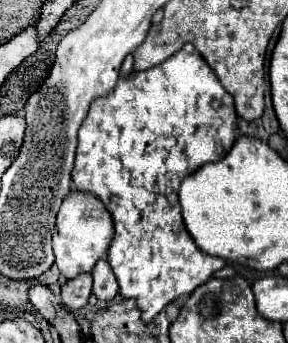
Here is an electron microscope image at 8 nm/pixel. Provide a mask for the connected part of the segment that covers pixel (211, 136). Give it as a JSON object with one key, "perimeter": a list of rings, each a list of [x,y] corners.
{"perimeter":[[[185,44],[179,52],[175,52],[171,58],[167,58],[163,64],[159,66],[153,66],[145,72],[133,72],[129,78],[119,78],[115,90],[105,96],[105,98],[97,98],[91,108],[89,108],[89,114],[87,118],[83,120],[81,128],[79,128],[79,146],[77,146],[77,156],[75,156],[75,168],[73,168],[73,182],[75,182],[75,188],[79,192],[89,192],[93,196],[97,196],[109,210],[111,218],[113,218],[113,224],[115,224],[115,238],[109,246],[109,254],[107,254],[107,260],[117,276],[117,282],[119,282],[119,292],[123,298],[133,298],[141,310],[141,316],[143,316],[143,322],[151,322],[169,302],[177,300],[179,296],[183,294],[191,294],[197,286],[205,284],[217,270],[221,270],[227,262],[221,260],[221,258],[215,258],[215,256],[207,256],[207,254],[201,254],[199,248],[195,248],[193,244],[193,238],[191,234],[187,234],[187,228],[183,224],[183,218],[181,218],[181,204],[179,204],[179,198],[177,198],[177,192],[179,192],[179,186],[183,182],[183,178],[187,178],[189,174],[193,174],[195,170],[199,170],[203,164],[209,164],[209,162],[217,162],[221,160],[233,146],[237,138],[237,114],[235,114],[235,106],[233,106],[233,98],[227,90],[223,90],[221,82],[217,80],[215,72],[207,66],[207,62],[203,60],[203,56],[195,50],[193,44]]]}

